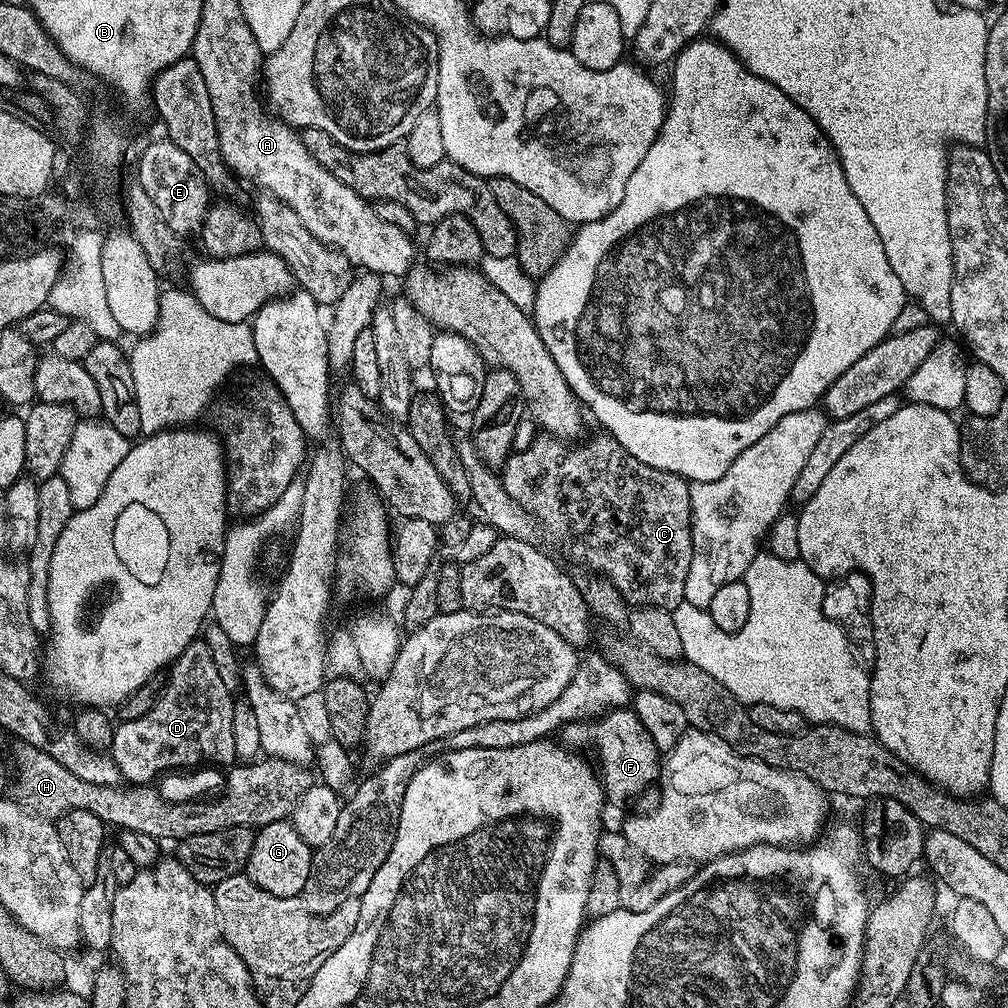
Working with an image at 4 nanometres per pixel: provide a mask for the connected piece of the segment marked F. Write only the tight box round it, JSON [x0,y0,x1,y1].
[562,707,662,804]

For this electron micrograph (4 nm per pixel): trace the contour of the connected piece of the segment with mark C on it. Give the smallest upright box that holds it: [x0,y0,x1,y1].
[502,434,692,608]

